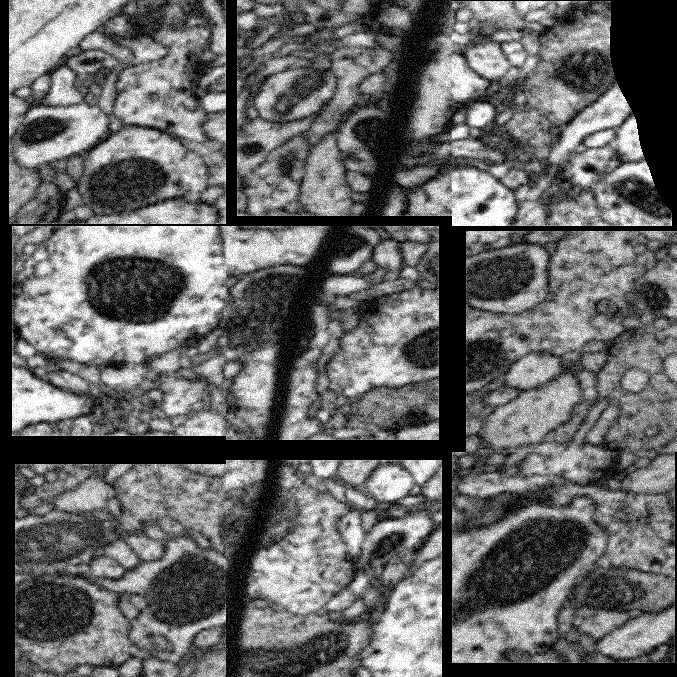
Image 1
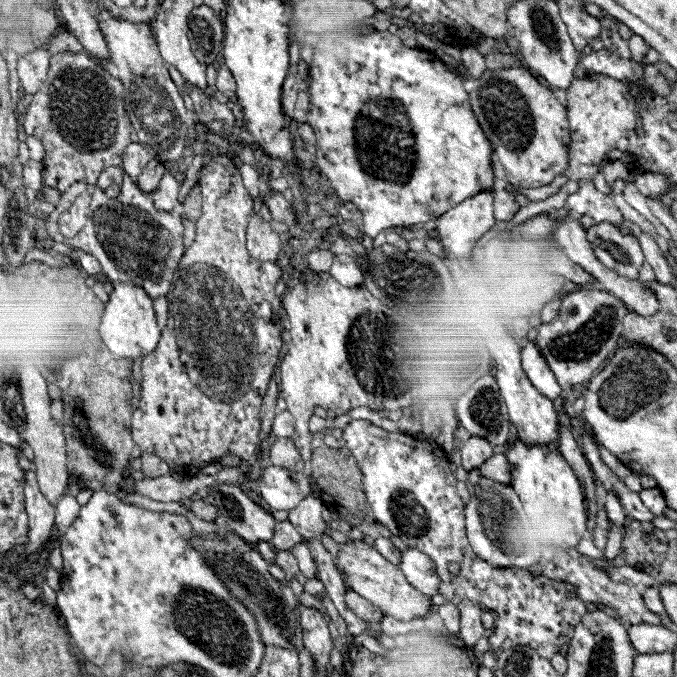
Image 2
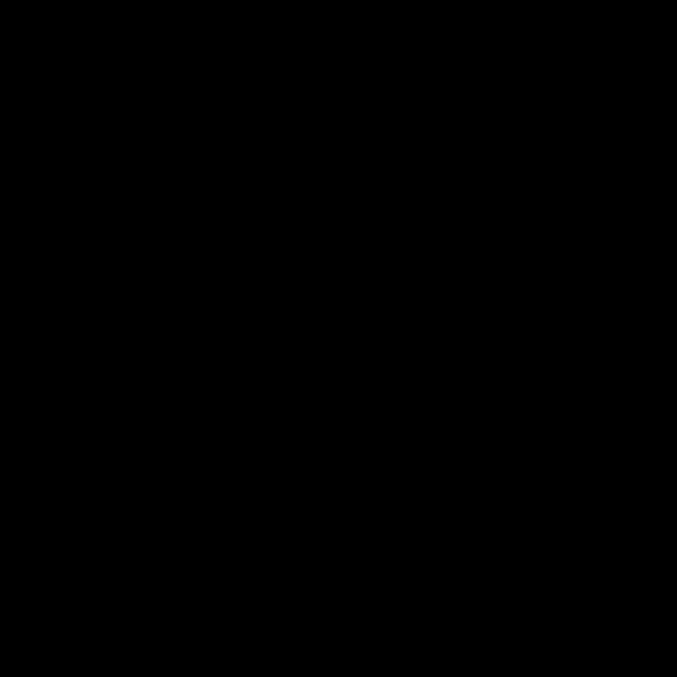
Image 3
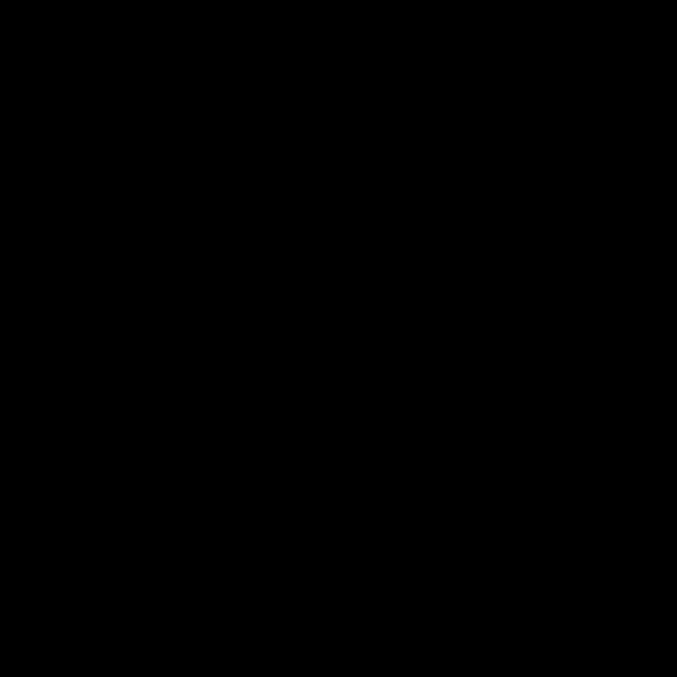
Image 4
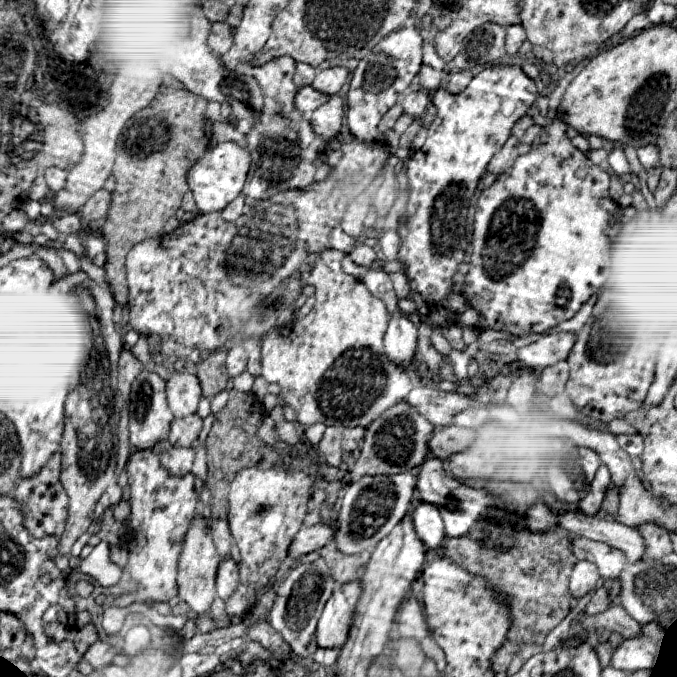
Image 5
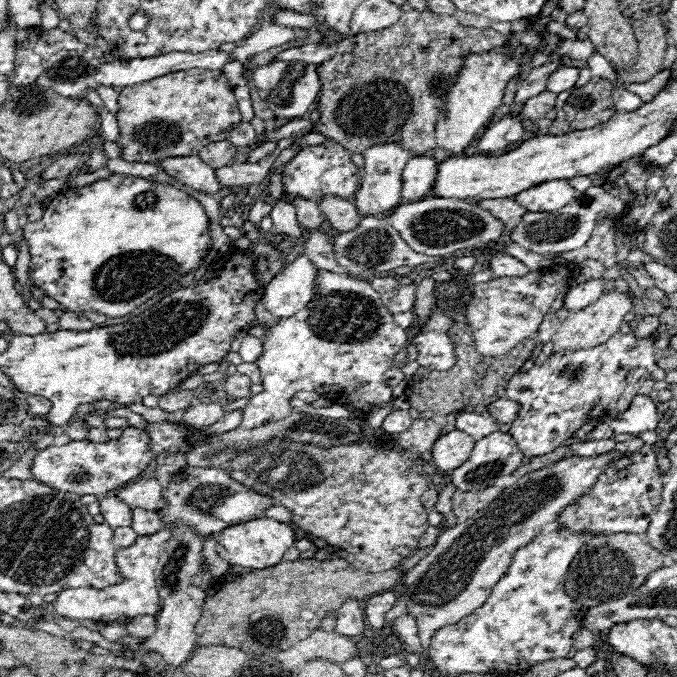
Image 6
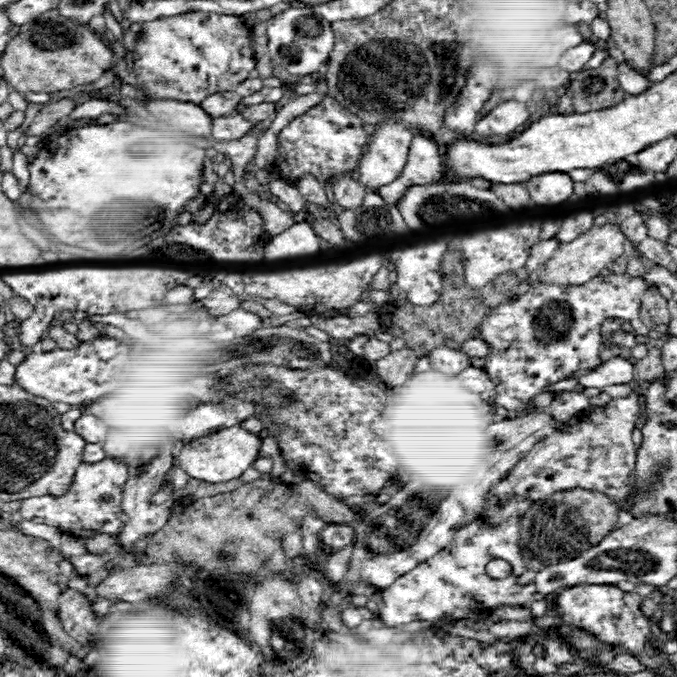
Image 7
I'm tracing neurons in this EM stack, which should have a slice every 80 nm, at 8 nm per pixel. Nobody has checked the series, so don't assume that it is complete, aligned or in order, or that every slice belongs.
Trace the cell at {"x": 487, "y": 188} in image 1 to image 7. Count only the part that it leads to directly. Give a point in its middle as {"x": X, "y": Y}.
{"x": 548, "y": 189}

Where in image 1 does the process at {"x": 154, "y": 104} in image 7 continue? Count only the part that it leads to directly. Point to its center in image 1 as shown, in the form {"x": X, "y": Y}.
{"x": 228, "y": 251}

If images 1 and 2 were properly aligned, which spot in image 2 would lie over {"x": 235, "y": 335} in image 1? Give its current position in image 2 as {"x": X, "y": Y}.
{"x": 374, "y": 263}

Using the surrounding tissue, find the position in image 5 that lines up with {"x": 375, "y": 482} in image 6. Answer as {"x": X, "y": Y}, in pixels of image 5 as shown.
{"x": 199, "y": 312}

